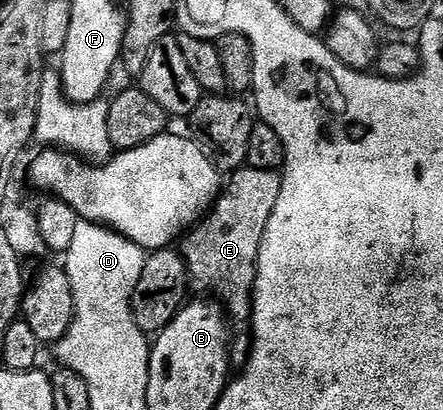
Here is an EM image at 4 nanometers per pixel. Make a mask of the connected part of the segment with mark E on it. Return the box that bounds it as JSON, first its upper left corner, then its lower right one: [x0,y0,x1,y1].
[181,165,283,324]

